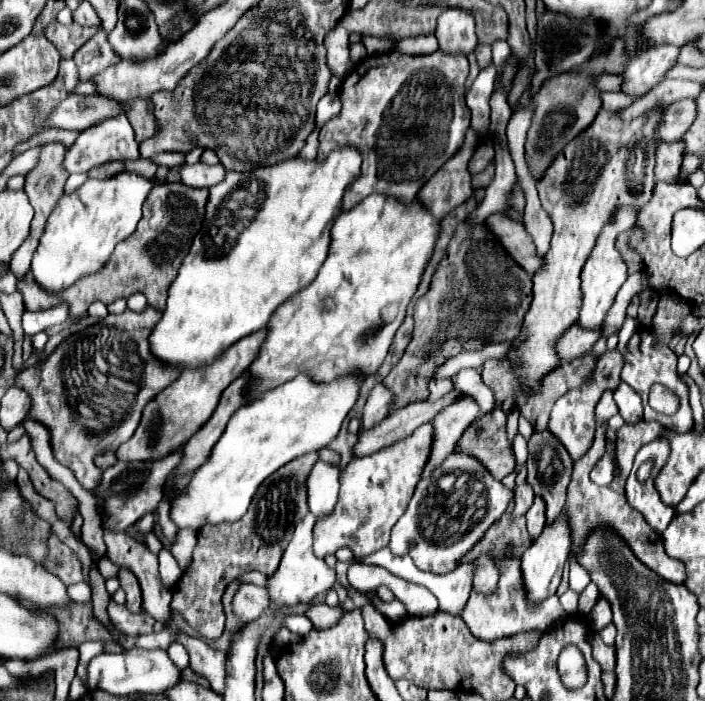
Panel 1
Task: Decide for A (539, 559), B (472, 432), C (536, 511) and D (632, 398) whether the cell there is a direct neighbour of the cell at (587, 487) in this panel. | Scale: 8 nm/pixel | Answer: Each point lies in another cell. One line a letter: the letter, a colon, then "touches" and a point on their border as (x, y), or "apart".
A: touches (569, 526)
B: apart
C: apart
D: touches (615, 402)

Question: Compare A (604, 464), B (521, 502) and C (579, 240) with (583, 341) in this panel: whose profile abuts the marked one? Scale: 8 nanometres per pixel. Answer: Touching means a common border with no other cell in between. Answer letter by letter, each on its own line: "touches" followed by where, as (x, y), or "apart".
A: apart
B: apart
C: touches (557, 339)

